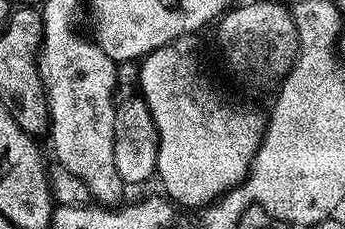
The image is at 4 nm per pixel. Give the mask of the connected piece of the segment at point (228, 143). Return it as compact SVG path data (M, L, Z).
M184 42L169 43L155 49L139 63L139 95L151 109L151 117L157 126L157 170L156 178L161 178L160 190L174 204L185 207L204 208L218 197L232 190L245 179L255 153L265 136L267 119L264 114L249 107L236 107L228 103L209 84L207 76L201 72L197 59L185 48Z

